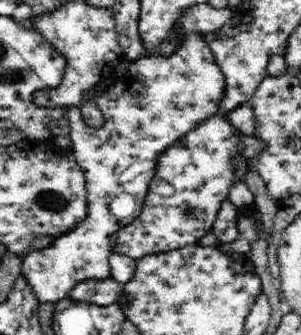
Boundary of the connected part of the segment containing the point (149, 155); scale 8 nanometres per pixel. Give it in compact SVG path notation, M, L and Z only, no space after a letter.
M191 33L177 47L177 51L171 57L161 55L149 55L148 58L132 61L129 73L114 80L114 84L97 96L97 107L101 110L104 123L100 128L93 128L82 120L81 110L78 106L69 107L66 118L70 125L70 138L72 141L71 152L74 154L77 164L81 167L86 179L88 197L87 217L77 223L67 234L55 238L49 247L43 251L30 251L22 261L21 276L28 279L28 286L35 291L36 298L41 304L55 304L69 296L69 292L78 283L86 279L107 279L110 275L109 256L114 251L116 233L119 229L119 221L113 217L109 205L111 201L121 195L137 195L139 207L144 205L148 190L156 173L159 155L167 147L173 145L180 136L189 133L196 128L203 119L209 119L211 115L219 114L219 105L225 94L226 79L222 70L218 67L209 45L202 35Z

